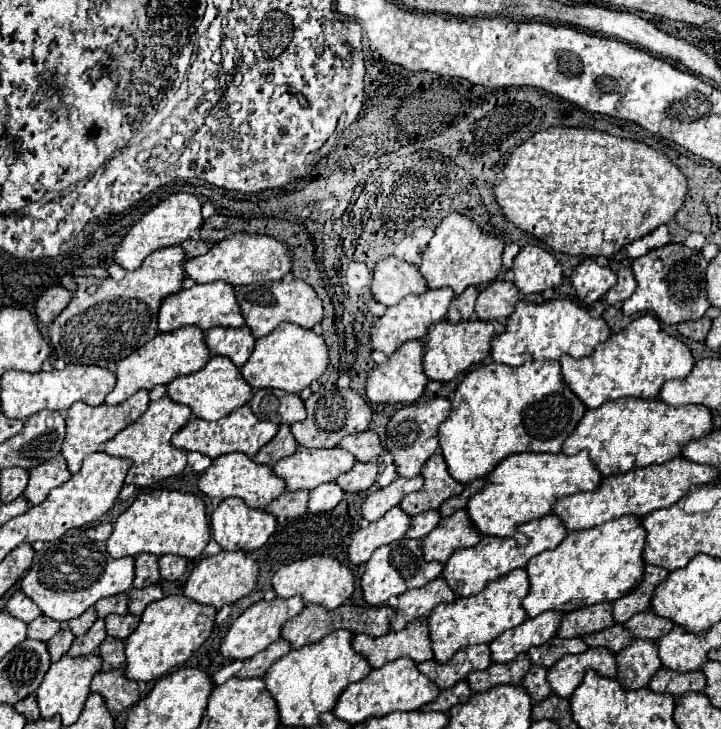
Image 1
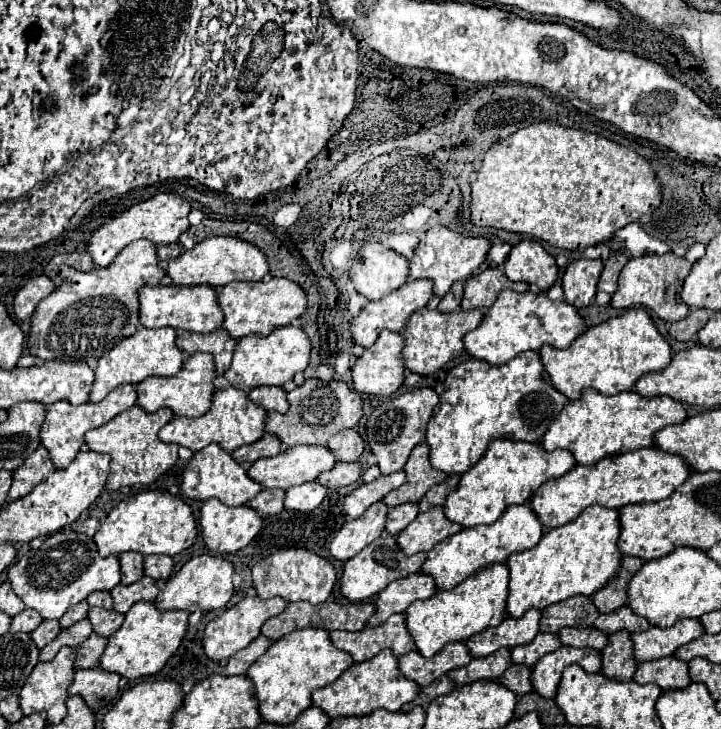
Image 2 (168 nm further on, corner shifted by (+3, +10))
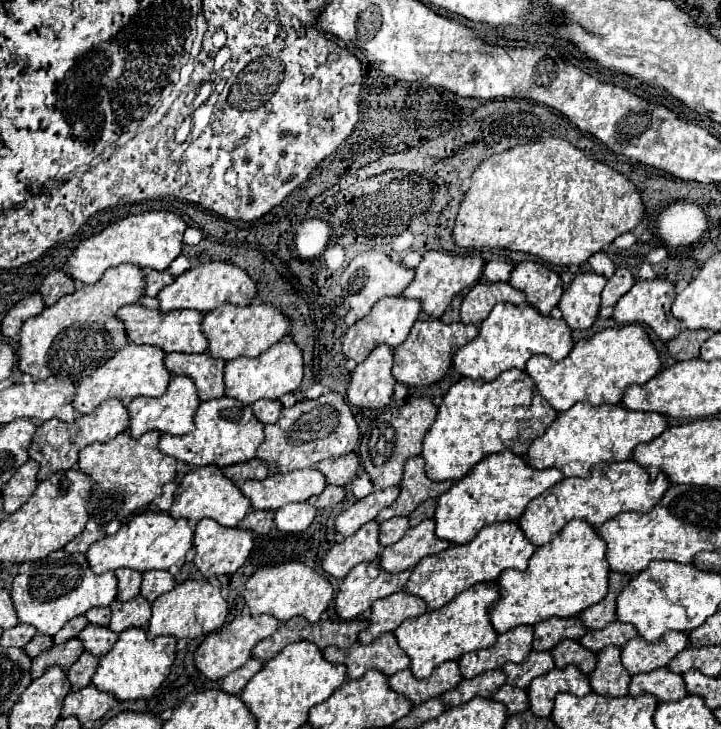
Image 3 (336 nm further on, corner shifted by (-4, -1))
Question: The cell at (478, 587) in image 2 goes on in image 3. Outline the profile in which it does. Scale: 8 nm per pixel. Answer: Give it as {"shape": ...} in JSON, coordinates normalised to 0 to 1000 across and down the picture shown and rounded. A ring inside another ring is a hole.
{"shape":[[[662,800],[648,811],[642,811],[639,816],[634,816],[617,833],[559,852],[545,868],[556,890],[570,904],[567,918],[573,929],[589,931],[606,912],[617,907],[634,907],[639,898],[650,893],[681,888],[689,877],[689,868],[684,866],[684,857],[678,852],[678,827],[689,824],[689,813],[692,813],[689,800]]]}

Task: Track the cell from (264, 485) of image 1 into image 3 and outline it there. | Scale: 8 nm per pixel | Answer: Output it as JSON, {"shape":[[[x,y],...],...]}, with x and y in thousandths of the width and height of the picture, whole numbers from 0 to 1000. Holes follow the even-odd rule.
{"shape":[[[290,638],[290,641],[279,641],[279,643],[270,643],[265,649],[259,649],[243,676],[243,684],[240,684],[240,693],[237,698],[232,701],[237,709],[243,712],[295,712],[301,715],[304,720],[309,723],[329,723],[329,717],[345,704],[348,693],[345,693],[345,684],[340,679],[334,679],[331,668],[318,660],[304,641],[298,638]]]}

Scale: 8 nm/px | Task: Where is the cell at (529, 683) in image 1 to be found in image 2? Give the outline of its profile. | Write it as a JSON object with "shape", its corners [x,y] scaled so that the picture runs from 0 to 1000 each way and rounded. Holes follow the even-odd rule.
{"shape":[[[713,911],[693,927],[693,938],[707,944],[718,955],[727,955],[727,952],[738,949],[738,944],[741,944],[735,938],[735,922],[738,919],[730,916],[730,911]]]}

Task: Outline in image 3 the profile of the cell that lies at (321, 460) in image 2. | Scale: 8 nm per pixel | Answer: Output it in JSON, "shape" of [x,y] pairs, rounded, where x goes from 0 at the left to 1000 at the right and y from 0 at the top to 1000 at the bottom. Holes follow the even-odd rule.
{"shape":[[[412,643],[404,649],[379,649],[365,660],[345,657],[334,665],[334,676],[348,687],[348,698],[384,701],[398,690],[426,687],[451,671],[451,654],[440,643]]]}

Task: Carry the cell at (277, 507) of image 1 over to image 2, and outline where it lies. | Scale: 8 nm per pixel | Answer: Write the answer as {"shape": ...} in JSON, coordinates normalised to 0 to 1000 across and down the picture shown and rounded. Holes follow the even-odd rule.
{"shape":[[[363,672],[358,680],[352,680],[344,694],[358,700],[363,708],[377,708],[377,705],[388,705],[394,700],[394,683],[397,675],[386,672]]]}

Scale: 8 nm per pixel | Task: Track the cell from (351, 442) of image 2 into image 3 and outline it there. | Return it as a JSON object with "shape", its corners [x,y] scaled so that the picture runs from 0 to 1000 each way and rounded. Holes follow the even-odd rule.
{"shape":[[[492,621],[451,630],[440,638],[440,643],[451,652],[454,665],[470,665],[470,668],[479,668],[492,657],[495,641],[498,641],[498,627]]]}

